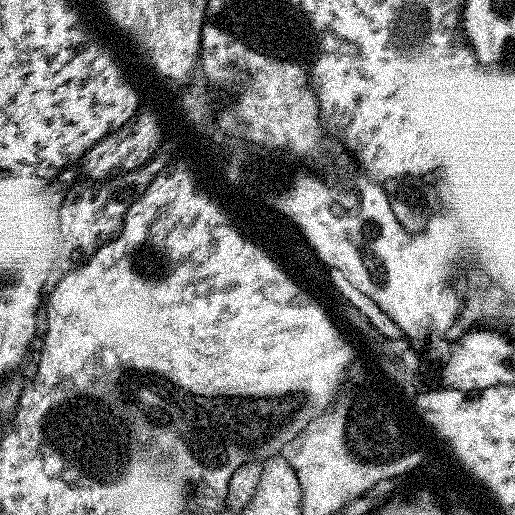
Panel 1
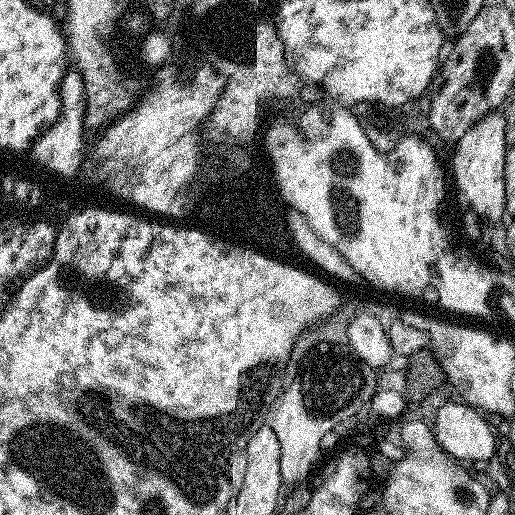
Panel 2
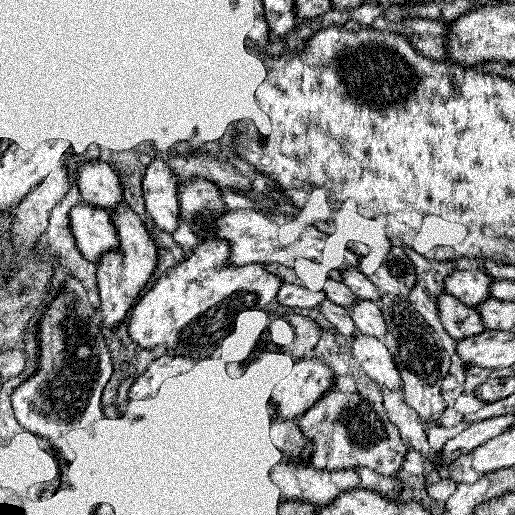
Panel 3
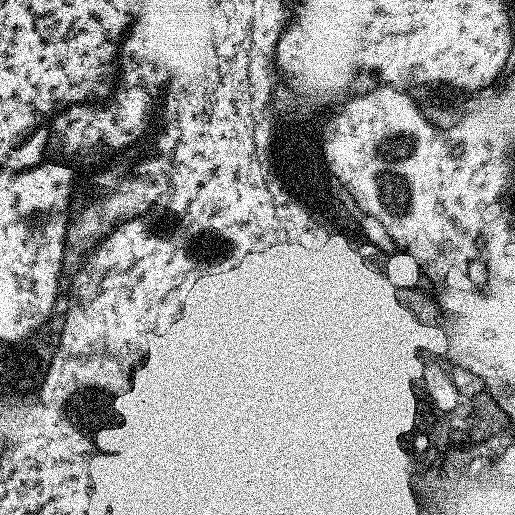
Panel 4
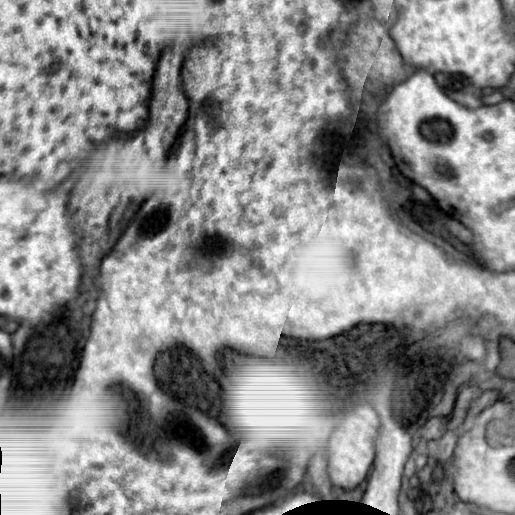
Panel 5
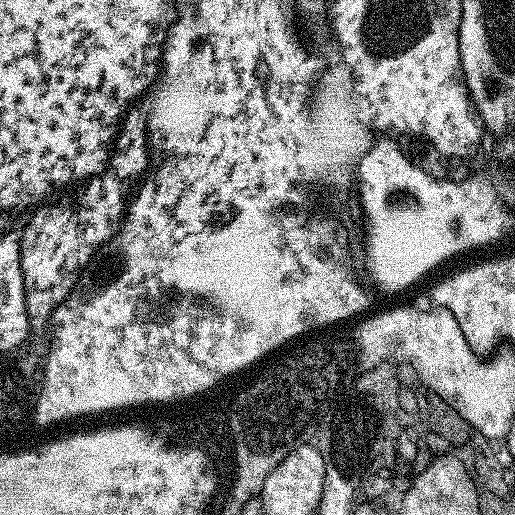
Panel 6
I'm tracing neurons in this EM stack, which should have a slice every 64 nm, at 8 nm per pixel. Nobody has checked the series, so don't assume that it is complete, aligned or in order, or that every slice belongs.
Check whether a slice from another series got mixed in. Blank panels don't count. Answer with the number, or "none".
3

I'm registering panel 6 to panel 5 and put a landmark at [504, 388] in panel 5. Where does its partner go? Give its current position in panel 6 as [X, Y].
[441, 449]

